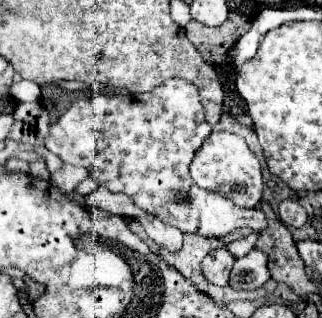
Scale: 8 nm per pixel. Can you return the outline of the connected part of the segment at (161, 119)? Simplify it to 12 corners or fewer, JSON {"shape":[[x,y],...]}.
{"shape":[[197,88],[75,100],[45,148],[161,222],[223,238],[267,218],[201,190]]}

